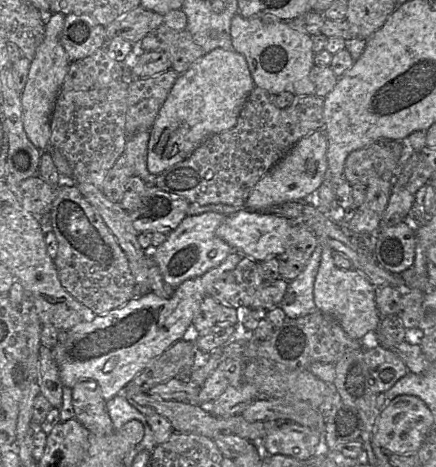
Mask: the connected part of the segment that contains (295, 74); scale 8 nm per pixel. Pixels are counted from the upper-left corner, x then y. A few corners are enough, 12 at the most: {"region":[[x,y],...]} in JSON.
{"region":[[237,13],[233,49],[255,86],[315,95],[310,35]]}

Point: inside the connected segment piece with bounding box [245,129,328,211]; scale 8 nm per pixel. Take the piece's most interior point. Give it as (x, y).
(301, 171)

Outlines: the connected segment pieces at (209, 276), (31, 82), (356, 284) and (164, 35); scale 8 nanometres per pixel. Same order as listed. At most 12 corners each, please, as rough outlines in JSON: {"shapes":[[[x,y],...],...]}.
{"shapes":[[[242,256],[69,329],[51,348],[62,384],[105,401],[192,332]],[[45,14],[44,37],[20,94],[29,140],[49,150],[50,119],[69,59],[65,15]],[[325,243],[313,289],[317,310],[351,338],[370,340],[381,318],[376,287],[338,268]],[[165,24],[133,43],[131,55],[162,50],[187,71],[205,53],[187,30]]]}

